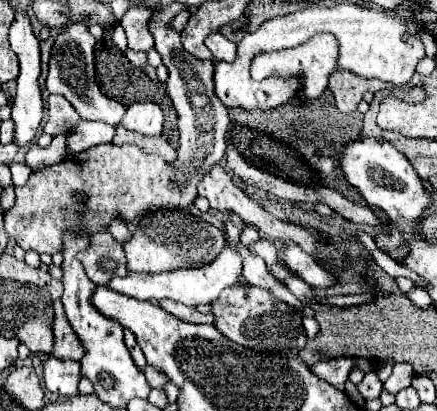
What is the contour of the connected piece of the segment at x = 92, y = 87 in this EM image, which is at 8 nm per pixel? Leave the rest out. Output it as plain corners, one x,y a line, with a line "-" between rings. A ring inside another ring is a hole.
81,22
69,24
55,38
55,46
53,46
51,62
49,62
47,90
51,94
65,96
83,120
101,120
105,124
117,126
127,108
125,104
119,104
117,100
103,94
103,90
97,82
97,70
95,70
95,38
87,30
87,26

